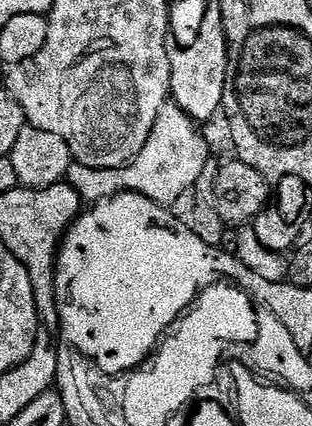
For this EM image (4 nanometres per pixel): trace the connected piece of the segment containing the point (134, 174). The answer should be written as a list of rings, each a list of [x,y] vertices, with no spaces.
[[[167,103],[159,113],[159,119],[155,119],[155,127],[143,151],[139,151],[134,161],[121,169],[82,172],[81,181],[72,182],[73,189],[85,203],[96,203],[117,193],[138,193],[160,205],[172,206],[184,193],[186,196],[192,190],[205,164],[211,160],[209,145],[197,129],[200,129],[198,122],[191,120],[180,106]]]

